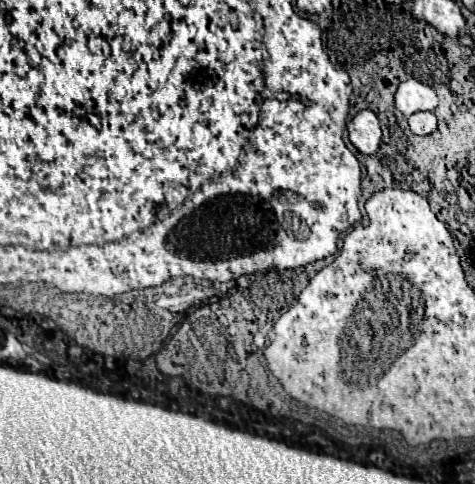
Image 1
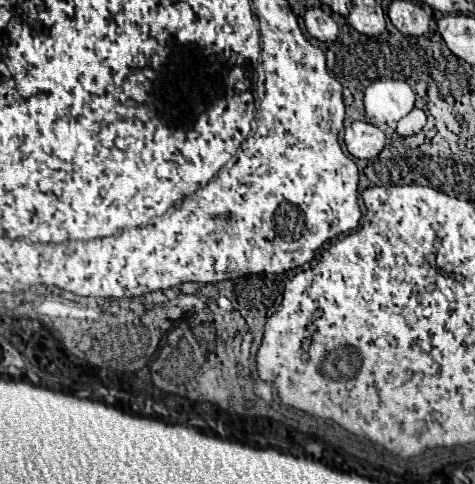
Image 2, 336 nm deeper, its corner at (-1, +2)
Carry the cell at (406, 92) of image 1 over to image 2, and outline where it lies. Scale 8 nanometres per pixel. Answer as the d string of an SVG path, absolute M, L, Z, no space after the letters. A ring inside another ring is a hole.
M375 80L365 90L365 112L379 124L397 124L415 108L415 92L403 80Z

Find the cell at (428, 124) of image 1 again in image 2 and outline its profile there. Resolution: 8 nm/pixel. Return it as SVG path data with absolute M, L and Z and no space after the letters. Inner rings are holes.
M413 108L405 118L399 120L397 124L397 134L401 136L413 136L413 134L419 134L425 126L425 112L419 110L419 108Z

